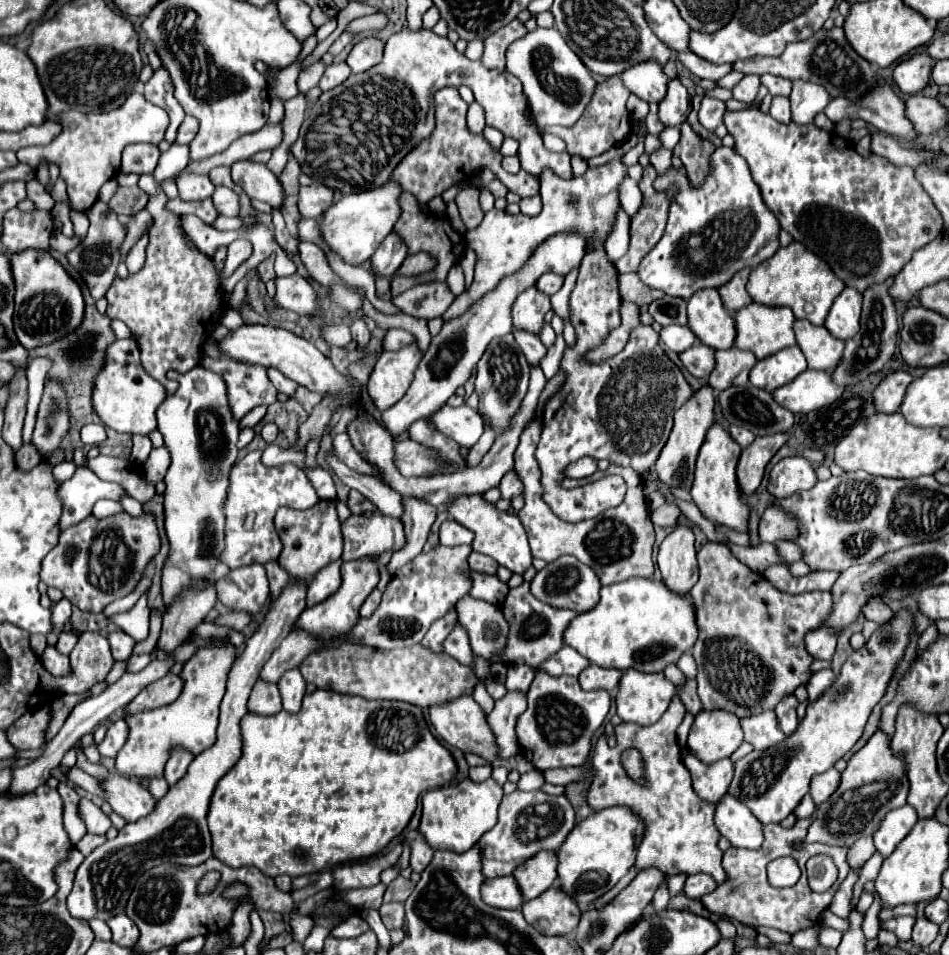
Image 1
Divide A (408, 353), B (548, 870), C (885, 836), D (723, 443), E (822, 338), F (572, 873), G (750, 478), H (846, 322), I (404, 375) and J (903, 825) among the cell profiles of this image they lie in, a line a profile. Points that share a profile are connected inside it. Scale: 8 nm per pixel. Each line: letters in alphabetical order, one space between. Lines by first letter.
A I
B
C J
D
E
F
G
H

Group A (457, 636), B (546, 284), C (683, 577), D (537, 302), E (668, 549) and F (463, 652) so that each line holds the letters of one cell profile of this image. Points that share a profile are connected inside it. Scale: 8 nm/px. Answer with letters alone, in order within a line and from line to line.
A F
B
C E
D

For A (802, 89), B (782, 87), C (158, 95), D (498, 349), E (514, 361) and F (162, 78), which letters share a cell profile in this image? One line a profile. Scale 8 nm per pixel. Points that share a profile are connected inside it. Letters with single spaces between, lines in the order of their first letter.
A
B
C F
D E

